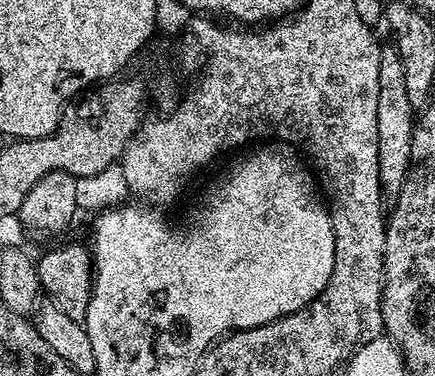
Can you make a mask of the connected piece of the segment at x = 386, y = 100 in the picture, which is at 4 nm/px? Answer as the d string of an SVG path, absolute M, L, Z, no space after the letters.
M381 46L378 65L378 177L380 188L392 201L400 196L408 167L412 163L413 126L414 108L410 105L410 96L406 94L406 72L402 69L402 57L396 52L395 46Z

